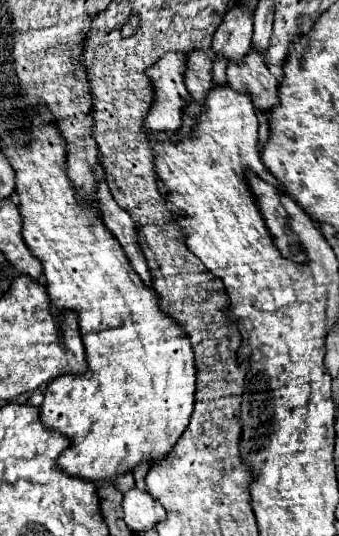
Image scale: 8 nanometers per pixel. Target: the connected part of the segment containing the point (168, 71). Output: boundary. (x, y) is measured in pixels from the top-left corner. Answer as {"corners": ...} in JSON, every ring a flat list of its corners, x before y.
{"corners":[[169,52,147,68,147,76,151,76,155,86,155,100,147,114,147,128,153,132,175,132,179,128,183,106,189,98,183,84,183,66,185,56,181,52]]}

